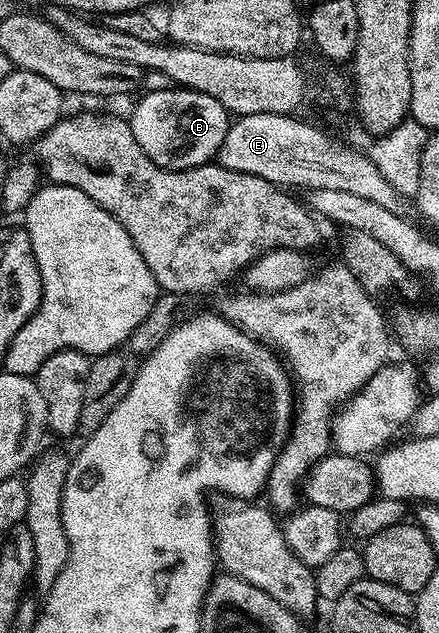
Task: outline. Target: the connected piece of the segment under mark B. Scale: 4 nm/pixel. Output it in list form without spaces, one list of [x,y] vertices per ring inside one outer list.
[[[167,88],[171,90],[151,90],[135,106],[135,111],[129,114],[131,131],[141,144],[145,156],[149,156],[151,162],[163,166],[166,170],[188,170],[194,166],[208,165],[216,157],[225,140],[229,125],[227,109],[213,96],[205,96],[205,92],[185,90],[182,88]]]

